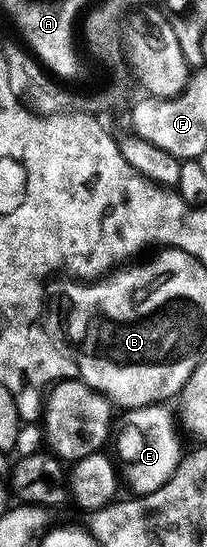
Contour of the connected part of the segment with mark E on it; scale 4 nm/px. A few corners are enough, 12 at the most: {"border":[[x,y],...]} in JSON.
{"border":[[166,403],[136,407],[116,431],[134,495],[160,489],[184,454]]}

